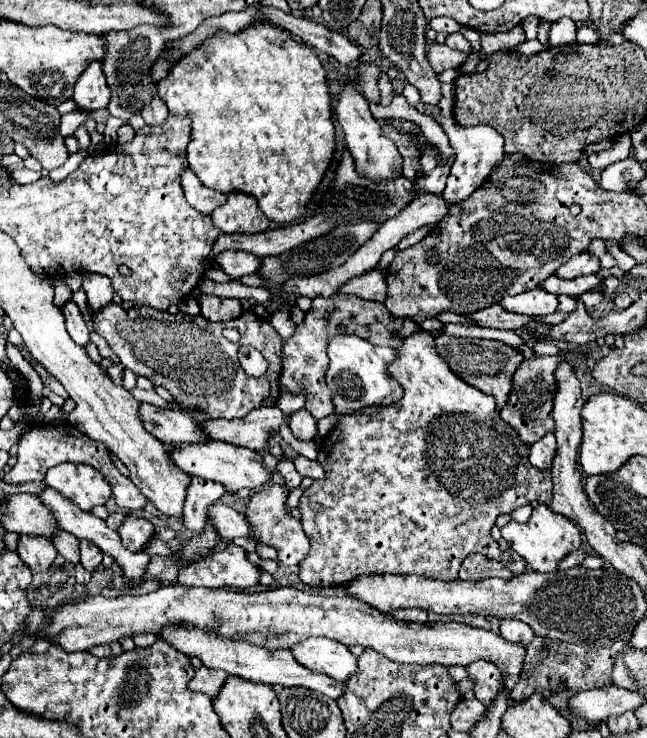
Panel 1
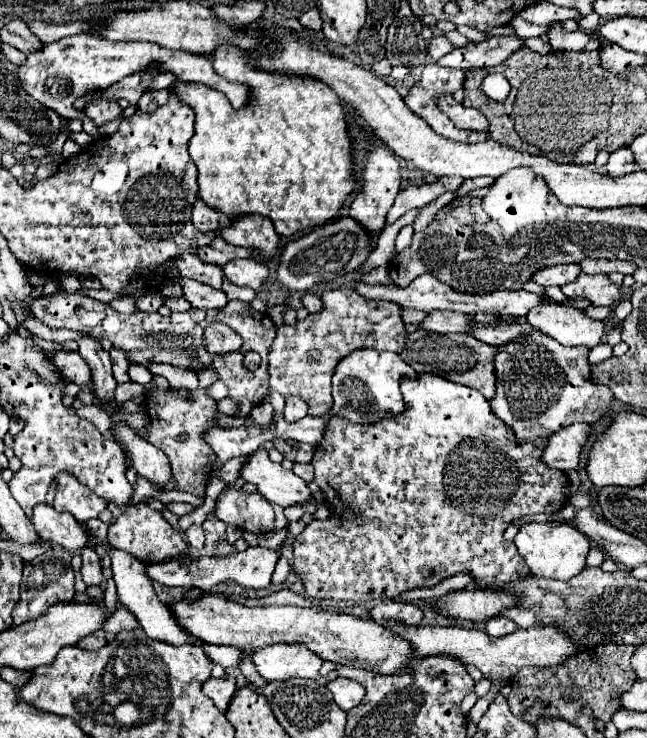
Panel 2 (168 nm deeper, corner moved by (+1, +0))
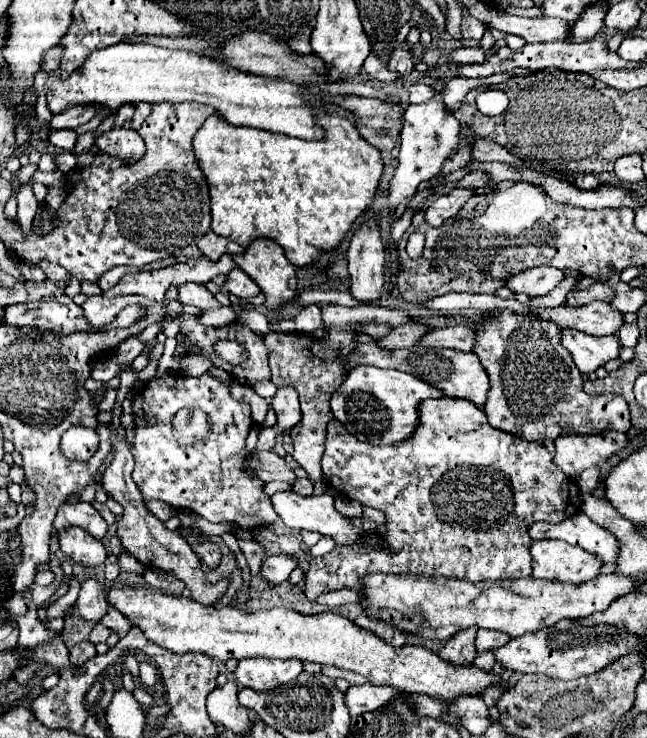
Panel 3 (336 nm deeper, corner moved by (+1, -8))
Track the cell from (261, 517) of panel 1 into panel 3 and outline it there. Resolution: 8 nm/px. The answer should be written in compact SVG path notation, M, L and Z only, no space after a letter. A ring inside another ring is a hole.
M170 374L164 378L152 378L142 392L134 396L134 444L132 456L136 460L136 468L132 478L142 490L146 500L162 500L172 504L172 508L192 510L198 516L210 522L230 522L238 528L260 528L270 526L278 520L270 498L262 492L264 482L256 480L256 476L248 476L244 472L244 442L252 428L250 406L244 402L236 402L226 382L218 382L210 374L202 374L198 378Z

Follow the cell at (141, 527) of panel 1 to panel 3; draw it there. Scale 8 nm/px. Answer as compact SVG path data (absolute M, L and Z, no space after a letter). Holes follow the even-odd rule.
M106 424L108 432L110 432L110 444L114 448L114 460L110 462L110 466L106 468L104 476L102 476L102 484L104 490L110 498L114 498L116 502L120 502L124 506L124 514L116 524L116 536L122 542L122 548L134 556L142 566L146 568L156 568L156 570L164 570L174 574L176 578L186 582L186 588L192 592L192 598L198 600L200 604L214 604L222 594L226 591L228 580L222 578L216 584L210 584L204 578L200 560L196 556L196 552L192 552L188 540L178 532L178 530L168 530L164 526L164 522L160 518L156 518L144 502L144 496L138 488L138 484L132 480L132 470L134 470L134 460L126 442L126 436L122 432L118 432L112 424Z

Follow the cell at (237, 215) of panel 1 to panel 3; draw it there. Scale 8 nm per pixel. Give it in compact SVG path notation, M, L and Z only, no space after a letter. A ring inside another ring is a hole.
M254 240L242 254L234 254L232 258L266 294L268 308L276 310L278 304L296 296L294 266L274 240Z

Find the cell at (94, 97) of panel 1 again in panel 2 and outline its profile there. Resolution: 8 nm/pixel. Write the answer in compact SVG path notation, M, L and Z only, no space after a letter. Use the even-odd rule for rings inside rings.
M94 100L94 104L88 104L88 108L84 108L84 114L96 126L104 126L112 120L120 120L122 118L122 108L116 100Z

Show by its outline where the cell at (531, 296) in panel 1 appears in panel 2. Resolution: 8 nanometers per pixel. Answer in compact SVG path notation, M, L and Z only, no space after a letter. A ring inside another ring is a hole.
M554 300L532 308L526 320L534 328L546 332L548 336L552 336L564 346L594 348L602 342L602 336L606 332L606 326L602 320L588 318L584 312L576 308L554 304Z

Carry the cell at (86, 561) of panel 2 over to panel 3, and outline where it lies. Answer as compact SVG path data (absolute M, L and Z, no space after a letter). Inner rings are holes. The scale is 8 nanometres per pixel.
M90 576L86 582L82 582L76 606L78 606L80 616L90 622L100 622L100 618L106 614L106 610L108 610L106 592L104 592L104 586L94 576Z

